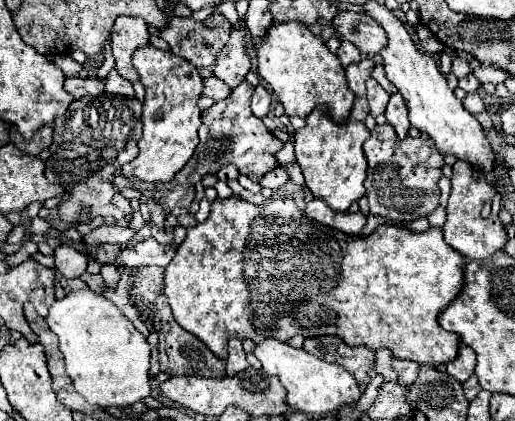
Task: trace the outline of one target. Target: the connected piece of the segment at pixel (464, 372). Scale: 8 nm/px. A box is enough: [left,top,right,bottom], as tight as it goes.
[439,344,475,384]

